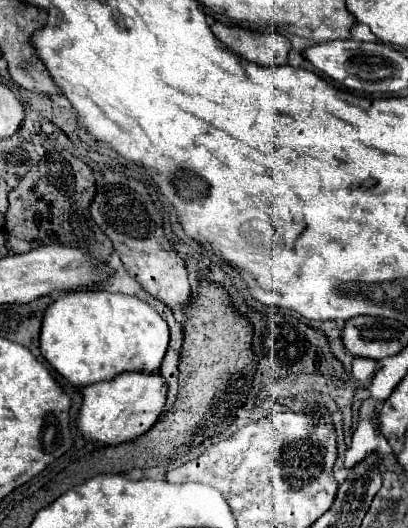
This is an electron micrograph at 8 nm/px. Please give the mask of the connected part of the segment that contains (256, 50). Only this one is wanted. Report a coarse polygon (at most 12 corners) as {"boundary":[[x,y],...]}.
{"boundary":[[214,22],[214,36],[242,58],[288,64],[290,40]]}

